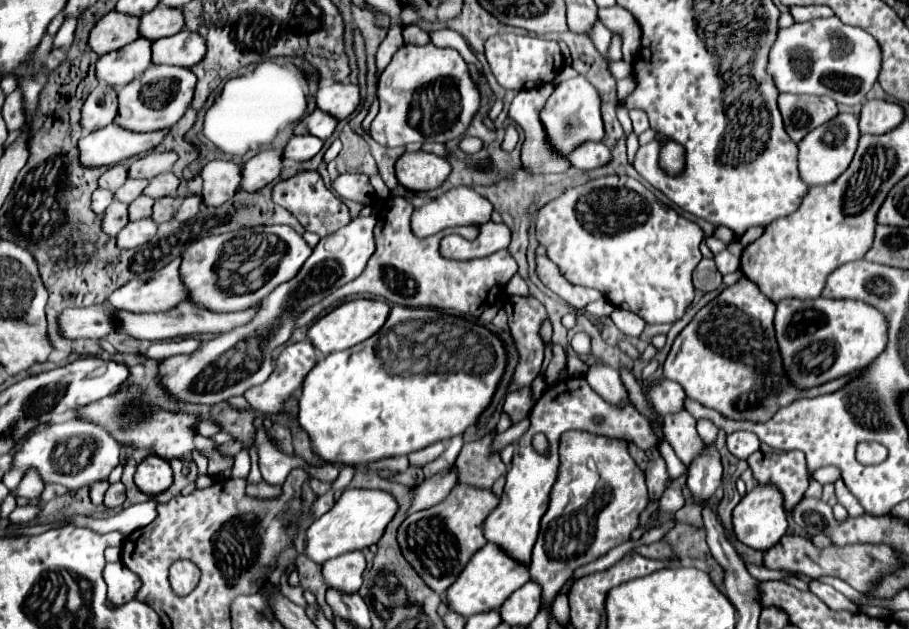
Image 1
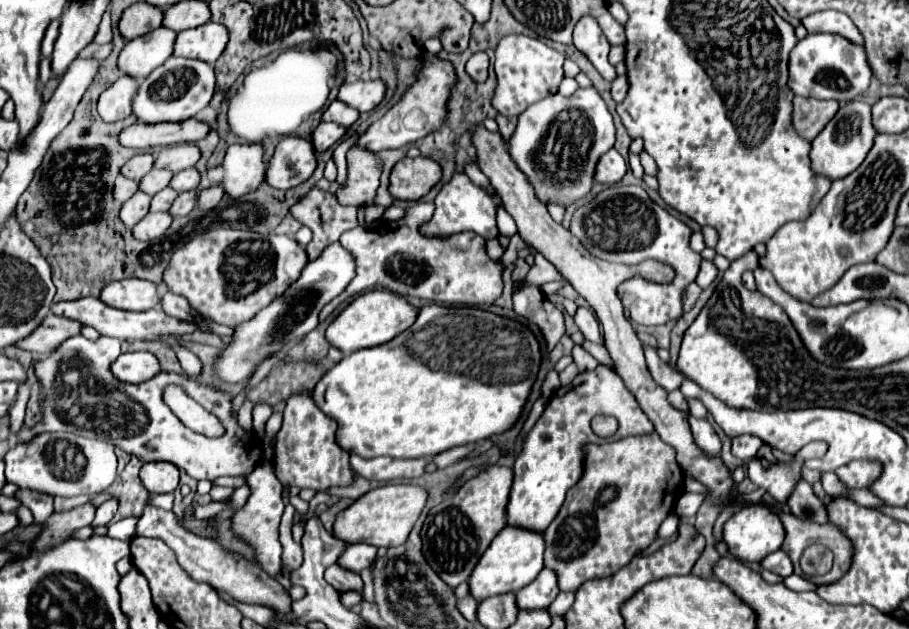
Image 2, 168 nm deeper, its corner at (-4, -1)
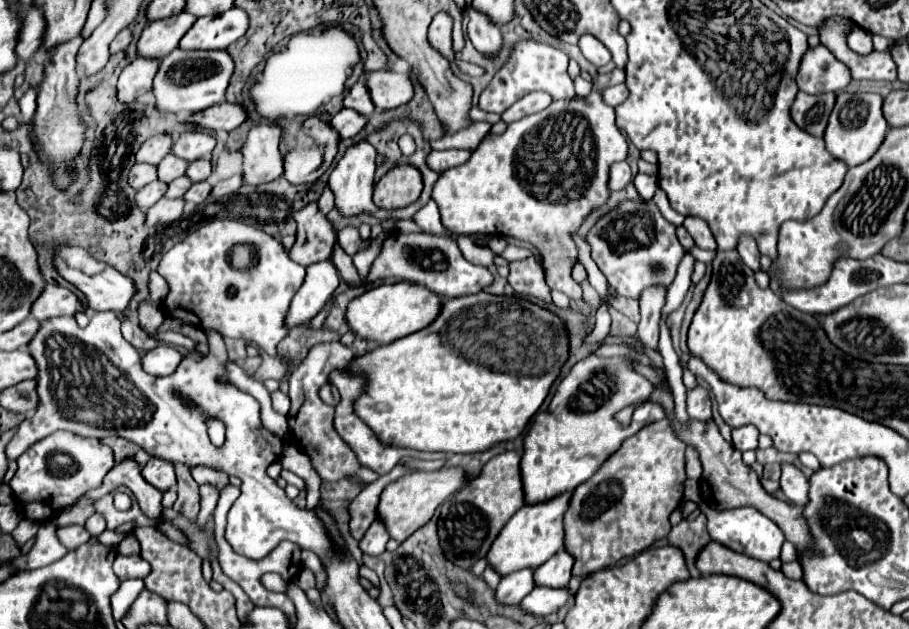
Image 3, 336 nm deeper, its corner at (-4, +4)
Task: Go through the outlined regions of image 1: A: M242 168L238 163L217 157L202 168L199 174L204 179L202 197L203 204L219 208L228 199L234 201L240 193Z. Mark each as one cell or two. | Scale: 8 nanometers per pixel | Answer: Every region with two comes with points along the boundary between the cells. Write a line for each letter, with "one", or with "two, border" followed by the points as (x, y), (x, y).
A: one

